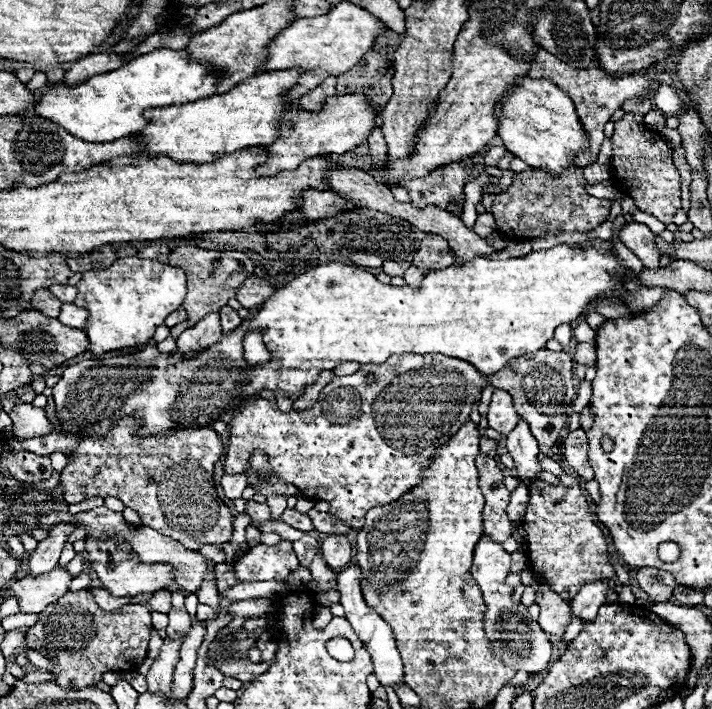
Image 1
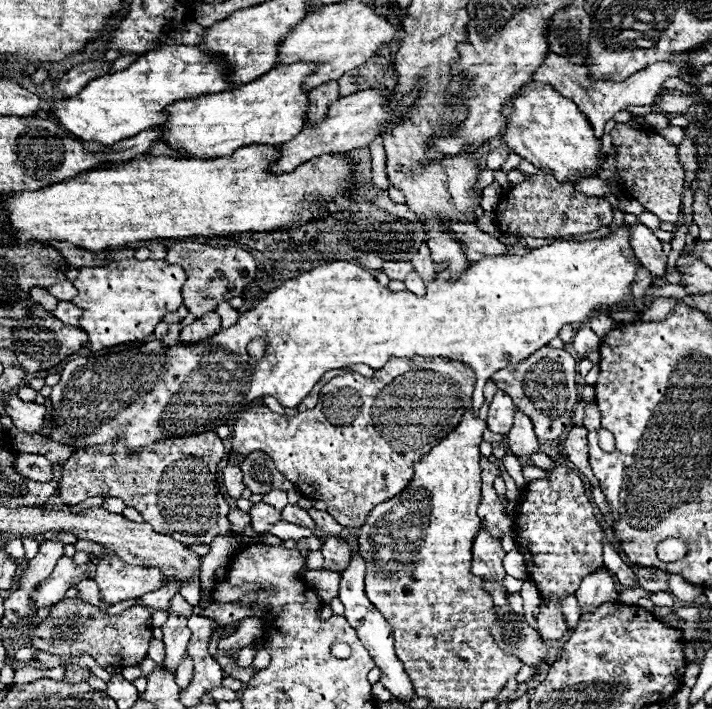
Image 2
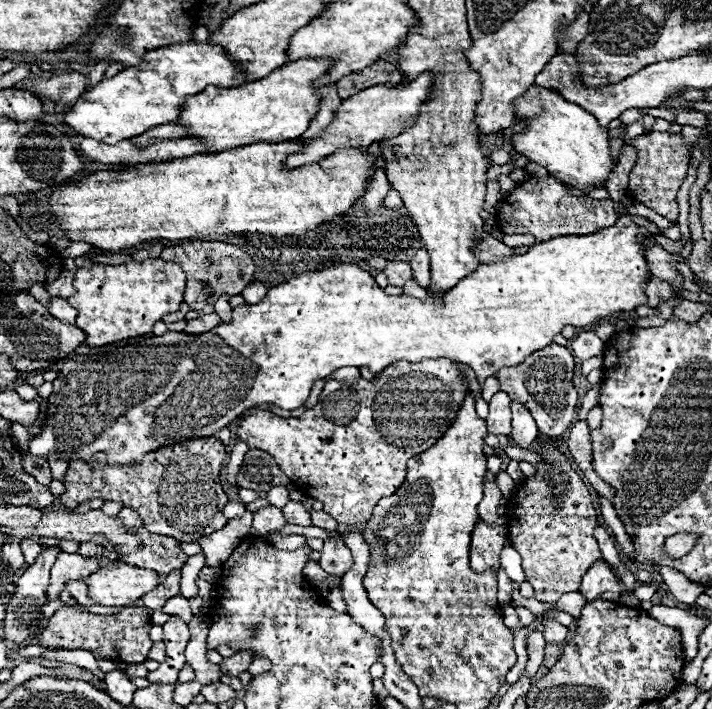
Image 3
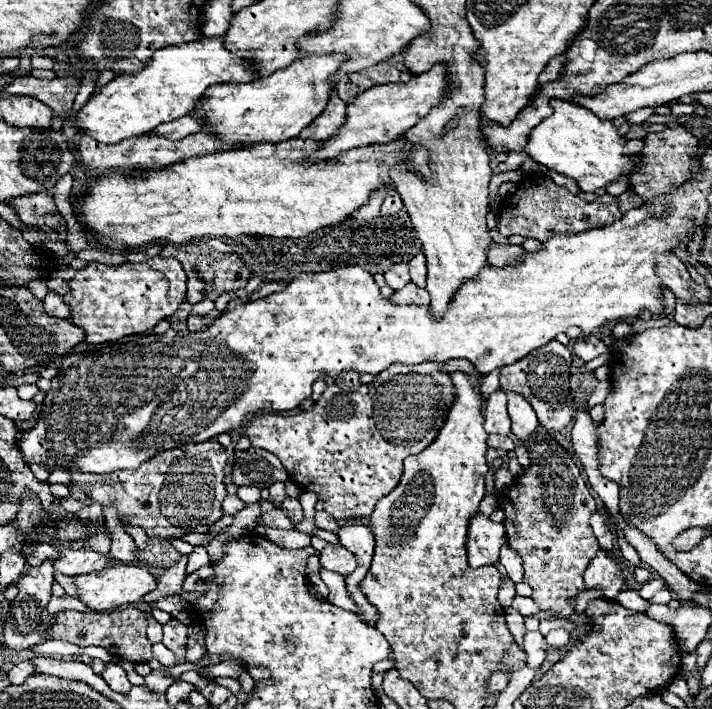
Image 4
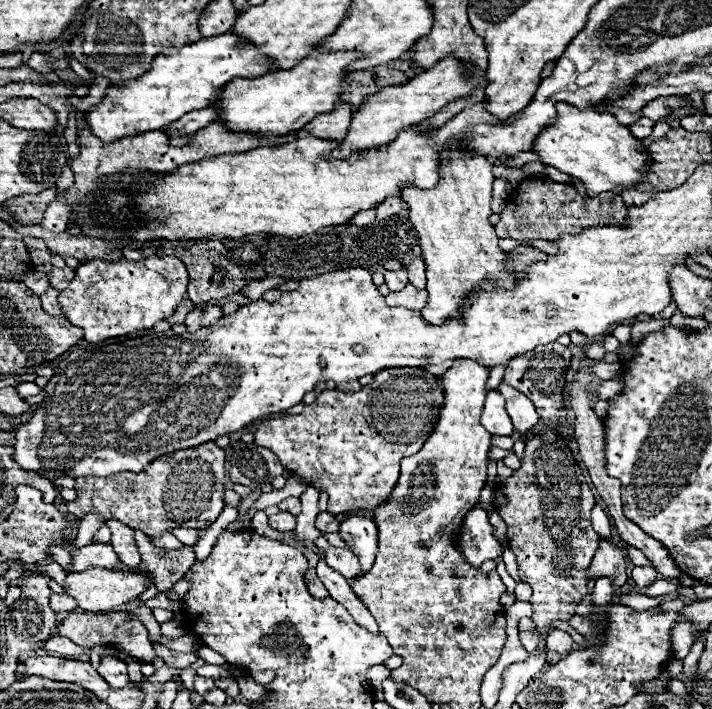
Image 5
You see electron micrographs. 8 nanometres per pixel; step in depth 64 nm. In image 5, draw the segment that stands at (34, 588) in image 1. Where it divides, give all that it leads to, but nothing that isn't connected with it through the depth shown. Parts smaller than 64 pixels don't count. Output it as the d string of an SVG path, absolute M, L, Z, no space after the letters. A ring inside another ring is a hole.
M90 544L72 552L72 570L82 572L86 568L120 568L122 562L112 550L112 544Z

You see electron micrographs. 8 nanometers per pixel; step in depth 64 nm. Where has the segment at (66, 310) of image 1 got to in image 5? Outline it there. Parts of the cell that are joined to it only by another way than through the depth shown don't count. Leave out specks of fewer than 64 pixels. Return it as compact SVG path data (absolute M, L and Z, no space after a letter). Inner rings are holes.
M48 288L48 290L40 296L40 300L42 300L44 312L48 312L48 314L52 314L52 316L60 316L60 314L62 314L62 312L60 312L60 306L58 306L58 290L56 290L56 288Z

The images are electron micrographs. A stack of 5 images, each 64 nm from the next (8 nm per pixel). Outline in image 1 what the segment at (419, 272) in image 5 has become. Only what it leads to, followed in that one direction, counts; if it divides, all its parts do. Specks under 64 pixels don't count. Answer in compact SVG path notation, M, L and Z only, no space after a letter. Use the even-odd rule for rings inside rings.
M428 234L426 240L422 242L420 250L416 252L412 264L424 272L430 272L434 268L444 270L454 264L454 258L446 252L446 240L442 240L436 234Z

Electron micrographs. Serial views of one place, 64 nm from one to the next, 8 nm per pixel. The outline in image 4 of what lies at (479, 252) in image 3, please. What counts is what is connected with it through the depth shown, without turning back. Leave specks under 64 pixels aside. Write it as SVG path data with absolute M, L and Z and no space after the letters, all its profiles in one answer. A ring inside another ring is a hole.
M492 244L490 252L488 252L488 260L490 260L490 264L494 264L498 268L506 268L506 266L512 266L524 254L526 254L526 250L522 246Z

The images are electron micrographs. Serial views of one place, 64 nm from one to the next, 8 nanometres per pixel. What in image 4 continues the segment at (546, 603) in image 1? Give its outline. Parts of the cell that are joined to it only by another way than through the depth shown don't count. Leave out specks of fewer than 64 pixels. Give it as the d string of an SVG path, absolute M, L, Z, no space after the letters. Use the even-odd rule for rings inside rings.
M552 630L546 634L546 642L552 648L566 648L570 644L570 634L566 630Z

